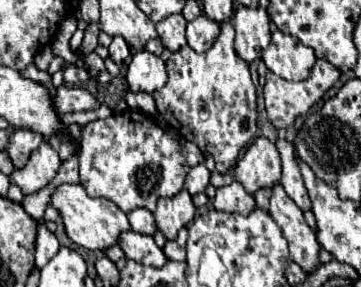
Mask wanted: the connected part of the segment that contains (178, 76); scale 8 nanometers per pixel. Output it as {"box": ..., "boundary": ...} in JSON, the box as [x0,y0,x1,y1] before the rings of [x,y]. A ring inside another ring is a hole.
{"box":[151,22,257,174],"boundary":[[[223,22],[223,52],[215,48],[209,52],[213,58],[207,58],[207,54],[197,54],[189,46],[173,52],[167,60],[167,84],[151,94],[165,122],[177,128],[185,140],[195,142],[201,152],[209,152],[215,158],[217,172],[221,174],[231,170],[241,150],[253,140],[257,130],[255,86],[251,82],[249,64],[243,62],[233,50],[233,36],[233,24]]]}

